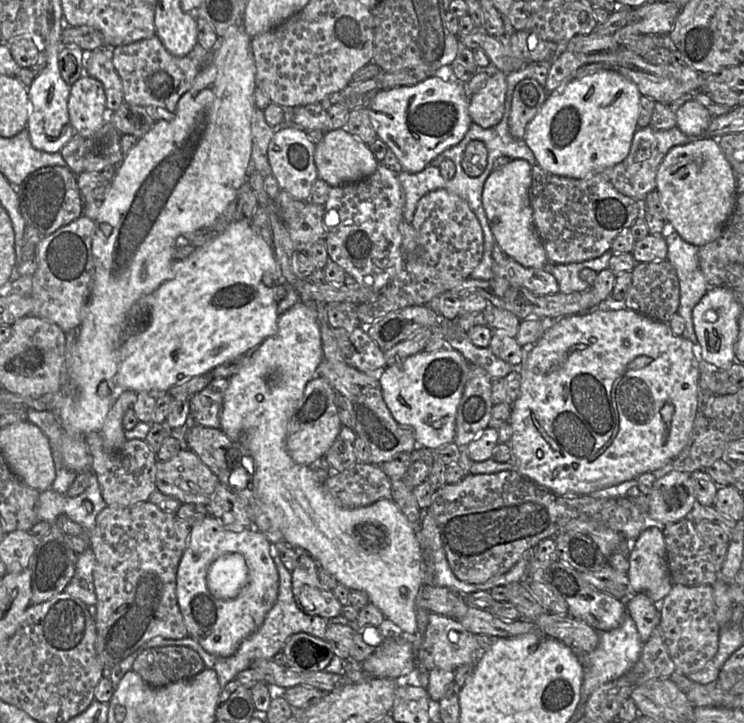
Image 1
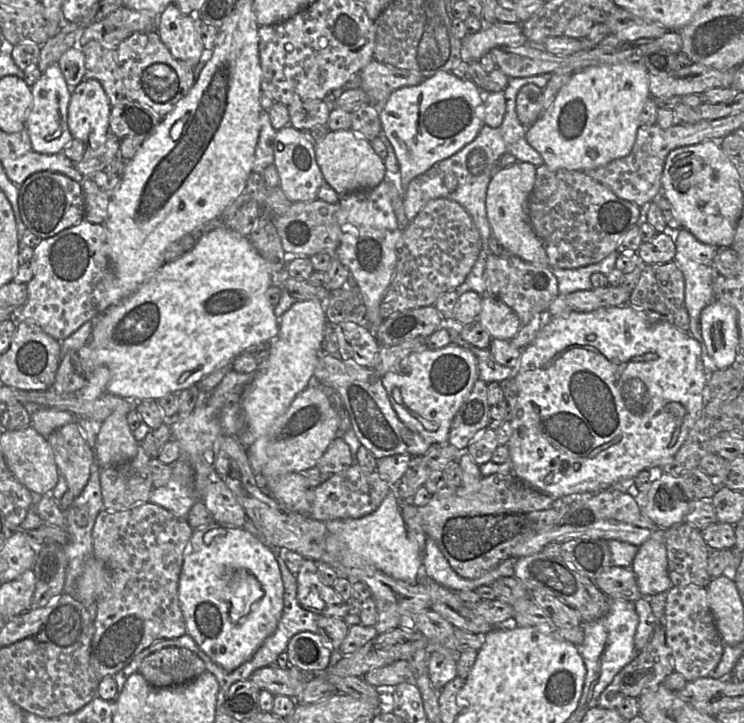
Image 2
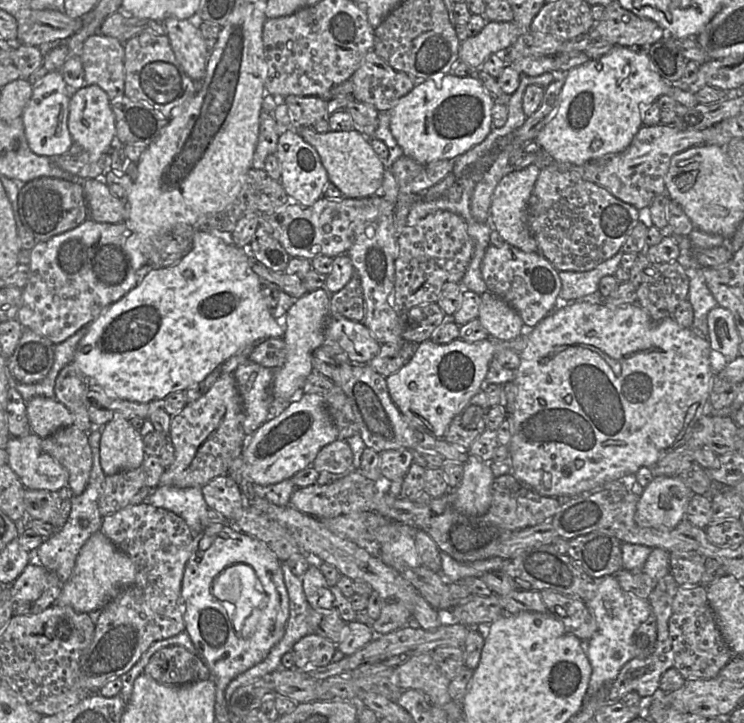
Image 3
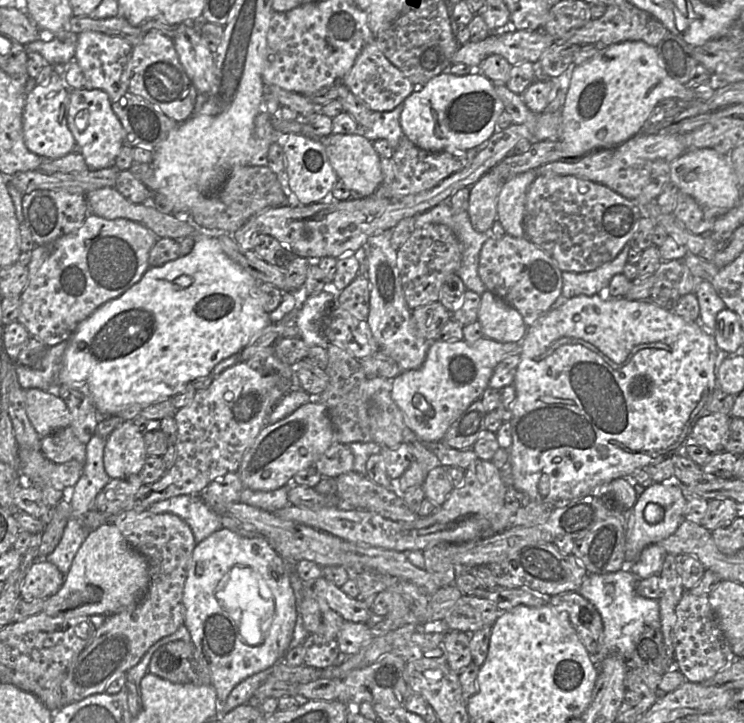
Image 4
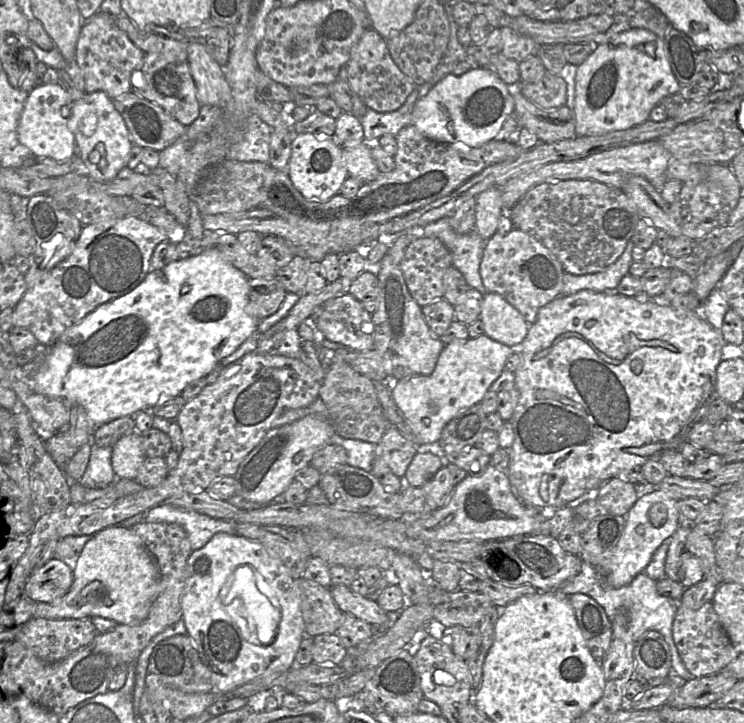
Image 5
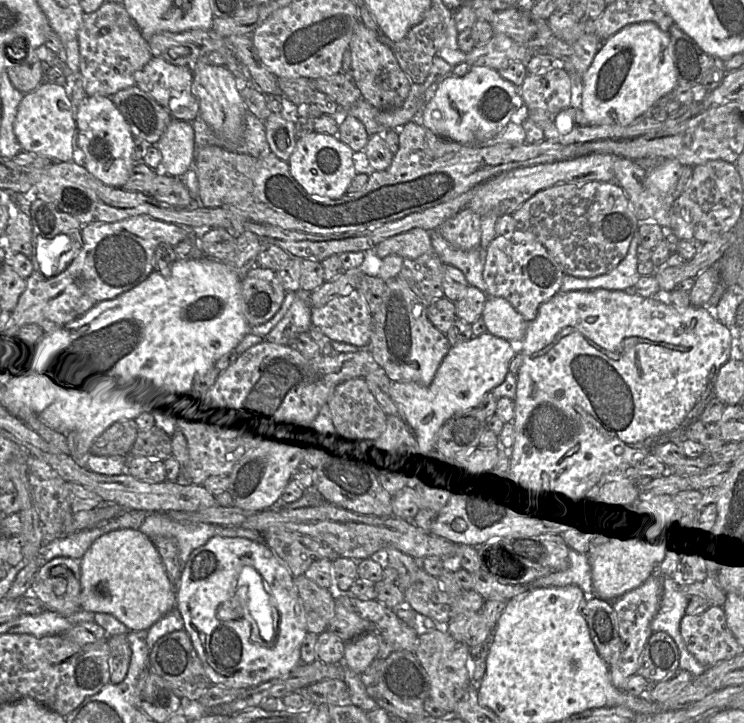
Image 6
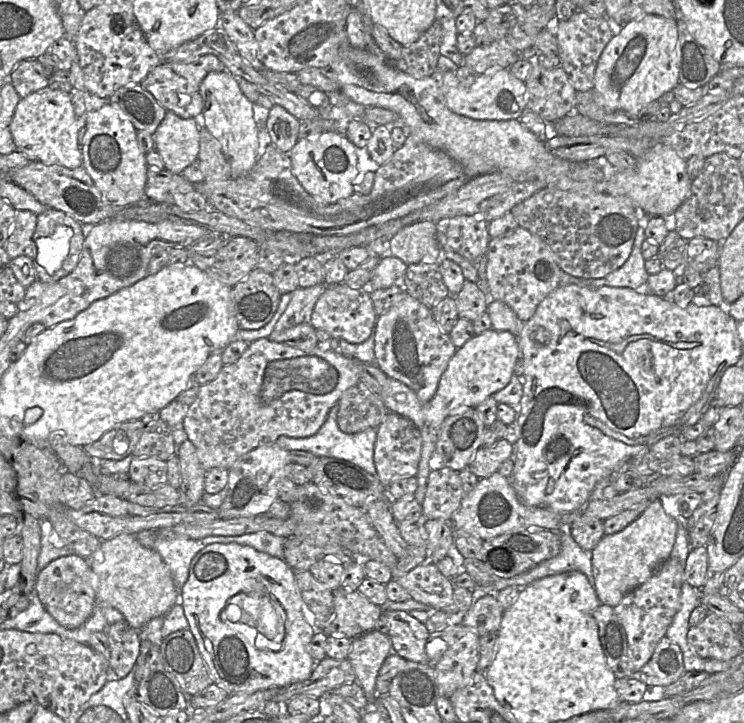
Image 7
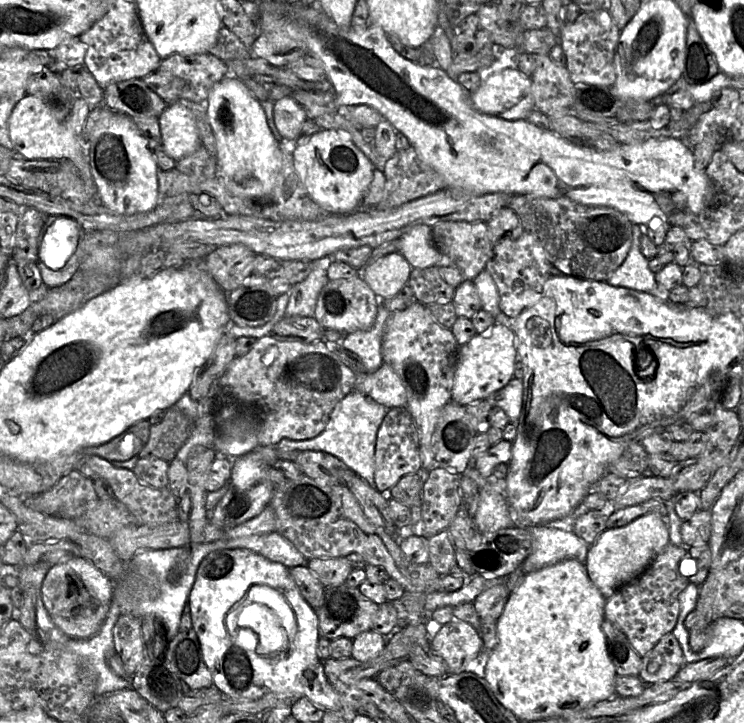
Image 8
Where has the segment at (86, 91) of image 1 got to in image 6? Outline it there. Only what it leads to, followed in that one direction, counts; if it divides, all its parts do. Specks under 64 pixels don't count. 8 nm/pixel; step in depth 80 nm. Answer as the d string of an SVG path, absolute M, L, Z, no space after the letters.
M88 96L76 109L77 146L84 153L85 168L103 184L122 188L136 165L133 159L135 138L122 113L108 96Z

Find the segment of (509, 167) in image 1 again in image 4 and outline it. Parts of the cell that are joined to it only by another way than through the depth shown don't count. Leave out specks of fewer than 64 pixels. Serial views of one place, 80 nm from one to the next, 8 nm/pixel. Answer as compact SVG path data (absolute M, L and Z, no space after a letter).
M528 170L503 183L498 195L497 220L501 223L506 234L516 238L525 237L526 196L536 177L536 170Z

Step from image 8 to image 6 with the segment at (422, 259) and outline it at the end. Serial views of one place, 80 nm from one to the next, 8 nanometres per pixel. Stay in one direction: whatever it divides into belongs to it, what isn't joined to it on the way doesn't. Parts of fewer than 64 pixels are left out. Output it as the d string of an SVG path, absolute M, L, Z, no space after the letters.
M413 228L407 232L389 237L375 247L378 257L399 255L402 258L415 259L434 252L430 232L423 228Z

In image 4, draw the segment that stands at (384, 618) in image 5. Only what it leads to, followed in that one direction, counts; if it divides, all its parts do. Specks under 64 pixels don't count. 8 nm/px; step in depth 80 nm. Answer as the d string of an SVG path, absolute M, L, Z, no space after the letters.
M324 576L312 583L316 595L324 599L328 606L345 621L367 623L372 615L371 609L364 607L356 598L351 598L340 587L335 586Z

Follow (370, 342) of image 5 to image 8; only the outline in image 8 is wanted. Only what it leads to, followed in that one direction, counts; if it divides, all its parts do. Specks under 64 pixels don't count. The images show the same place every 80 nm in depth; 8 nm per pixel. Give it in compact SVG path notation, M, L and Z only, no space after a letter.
M361 276L351 279L329 280L321 289L314 311L314 319L324 328L348 334L368 330L376 320L378 297Z

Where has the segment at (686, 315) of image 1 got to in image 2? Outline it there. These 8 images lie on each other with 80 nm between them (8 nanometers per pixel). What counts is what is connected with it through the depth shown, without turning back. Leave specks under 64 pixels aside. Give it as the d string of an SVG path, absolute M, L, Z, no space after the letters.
M680 229L675 232L675 246L676 253L673 261L684 276L684 307L687 309L690 319L689 333L699 342L700 346L705 346L701 333L700 314L706 306L716 300L712 286L712 282L717 275L713 266L713 258L719 247L700 242L686 229Z

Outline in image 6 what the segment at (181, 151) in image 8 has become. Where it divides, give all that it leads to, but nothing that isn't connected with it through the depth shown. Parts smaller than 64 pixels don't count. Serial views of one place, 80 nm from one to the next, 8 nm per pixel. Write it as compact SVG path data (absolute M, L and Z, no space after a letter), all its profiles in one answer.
M172 119L155 146L161 153L161 169L166 174L181 177L194 167L196 144L191 122Z

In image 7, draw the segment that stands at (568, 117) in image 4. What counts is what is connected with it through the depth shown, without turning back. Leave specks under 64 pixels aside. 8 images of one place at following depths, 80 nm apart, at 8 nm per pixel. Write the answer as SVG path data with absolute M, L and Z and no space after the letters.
M648 14L624 24L619 34L615 35L603 50L595 71L593 89L601 95L604 109L637 116L643 107L673 90L679 81L677 42L678 29L675 19Z

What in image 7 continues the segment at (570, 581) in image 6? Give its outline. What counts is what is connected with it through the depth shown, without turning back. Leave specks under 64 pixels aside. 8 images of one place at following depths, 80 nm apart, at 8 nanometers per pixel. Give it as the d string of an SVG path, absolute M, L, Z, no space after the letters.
M562 524L559 527L561 550L560 552L545 561L537 564L533 568L511 578L496 578L490 586L476 586L472 589L473 602L478 598L497 593L508 586L525 587L528 584L557 574L562 574L569 571L579 571L586 575L590 584L593 586L593 578L591 574L591 557L590 550L582 549L571 536L571 524Z

